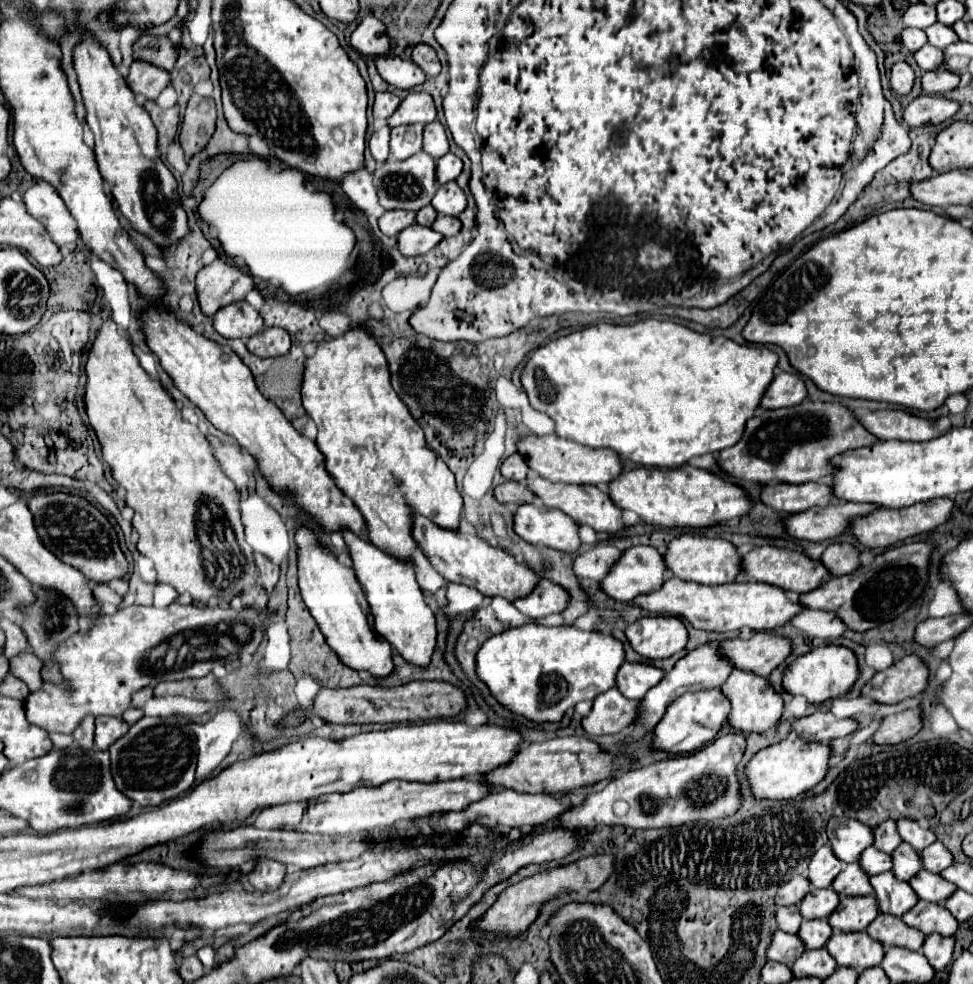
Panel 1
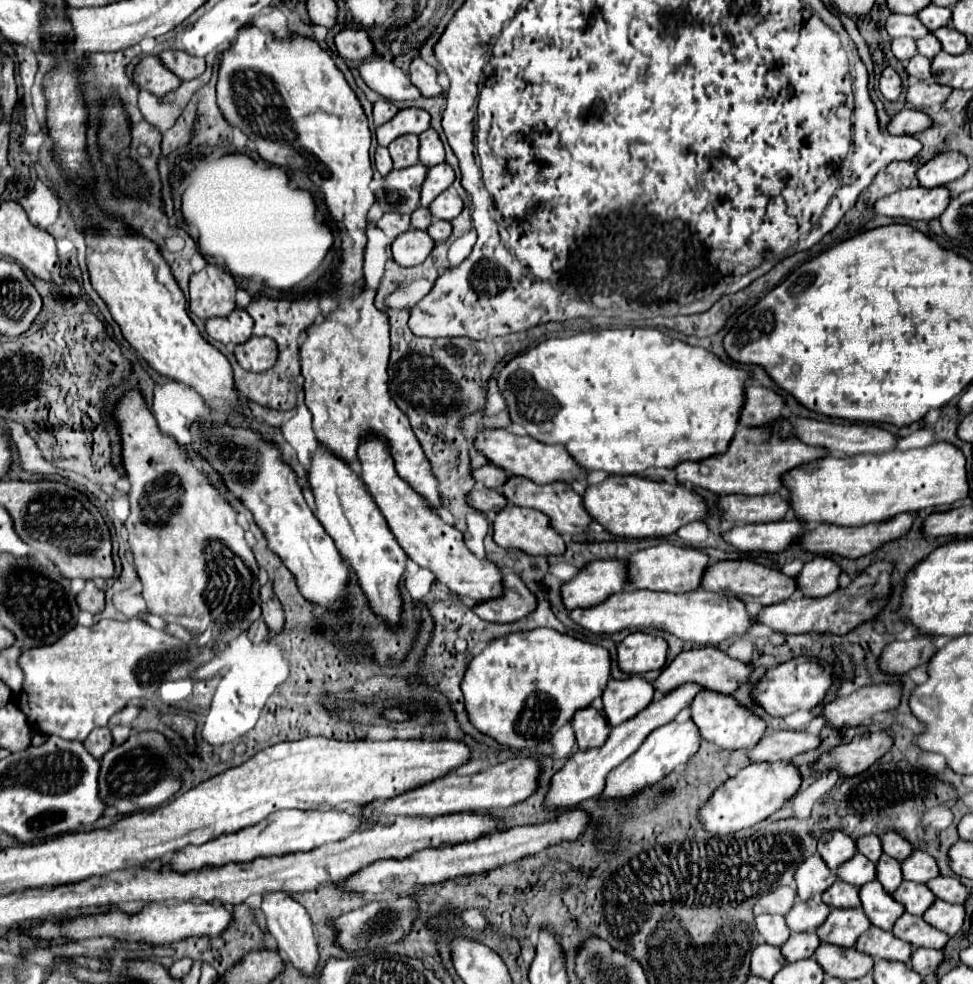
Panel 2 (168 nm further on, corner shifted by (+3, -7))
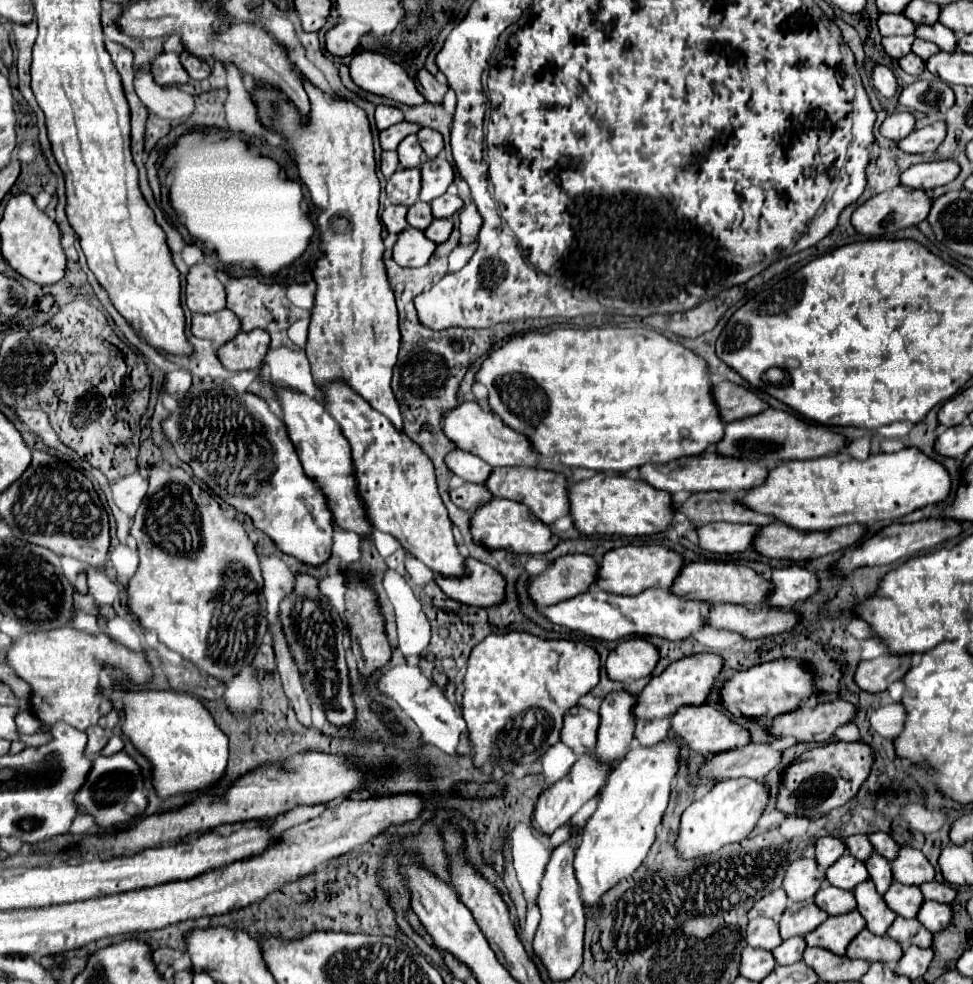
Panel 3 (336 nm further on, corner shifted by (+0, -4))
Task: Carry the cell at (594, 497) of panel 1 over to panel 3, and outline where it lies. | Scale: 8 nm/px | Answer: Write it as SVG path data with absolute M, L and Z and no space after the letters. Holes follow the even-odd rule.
M528 466L492 468L484 486L496 498L508 498L508 500L526 504L530 508L530 512L544 524L552 524L560 516L568 514L568 488L566 488L566 478L562 474L548 472L548 470L536 470L536 468L528 468Z

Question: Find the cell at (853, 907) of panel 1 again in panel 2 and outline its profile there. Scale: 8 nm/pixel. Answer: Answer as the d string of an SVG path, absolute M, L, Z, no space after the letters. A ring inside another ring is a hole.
M833 909L831 915L827 917L827 921L817 929L817 935L821 939L821 943L833 943L833 945L841 945L841 947L853 947L859 939L859 935L863 935L867 929L871 927L865 911L859 909Z

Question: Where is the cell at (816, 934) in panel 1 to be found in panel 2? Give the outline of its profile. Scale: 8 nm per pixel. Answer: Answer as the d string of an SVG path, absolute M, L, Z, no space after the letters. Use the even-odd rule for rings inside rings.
M815 931L811 933L793 933L785 945L781 945L781 951L787 959L787 963L795 963L807 957L813 957L817 947L821 945L819 937Z

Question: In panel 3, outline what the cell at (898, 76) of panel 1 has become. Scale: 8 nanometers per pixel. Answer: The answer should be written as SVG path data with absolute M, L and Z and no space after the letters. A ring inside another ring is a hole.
M878 64L874 70L872 70L872 82L874 82L874 88L886 96L886 98L892 98L894 92L896 92L896 76L894 72L884 66L884 64Z

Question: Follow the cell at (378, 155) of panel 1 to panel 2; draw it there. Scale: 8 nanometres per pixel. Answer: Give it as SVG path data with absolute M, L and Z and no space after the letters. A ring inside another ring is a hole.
M377 147L375 151L375 167L377 171L385 177L393 167L391 167L391 157L389 157L389 151L385 147Z

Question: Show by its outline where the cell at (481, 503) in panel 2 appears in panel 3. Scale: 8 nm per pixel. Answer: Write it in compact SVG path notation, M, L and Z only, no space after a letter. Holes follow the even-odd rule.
M466 482L466 484L450 490L450 498L458 508L472 510L472 508L478 508L478 506L486 504L488 500L492 500L492 494L488 494L488 490L484 490L482 484L468 484Z

